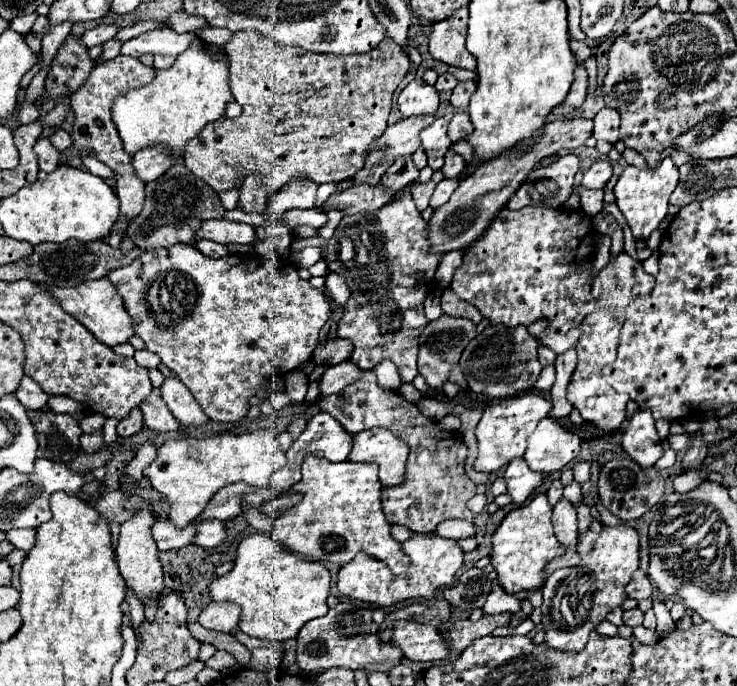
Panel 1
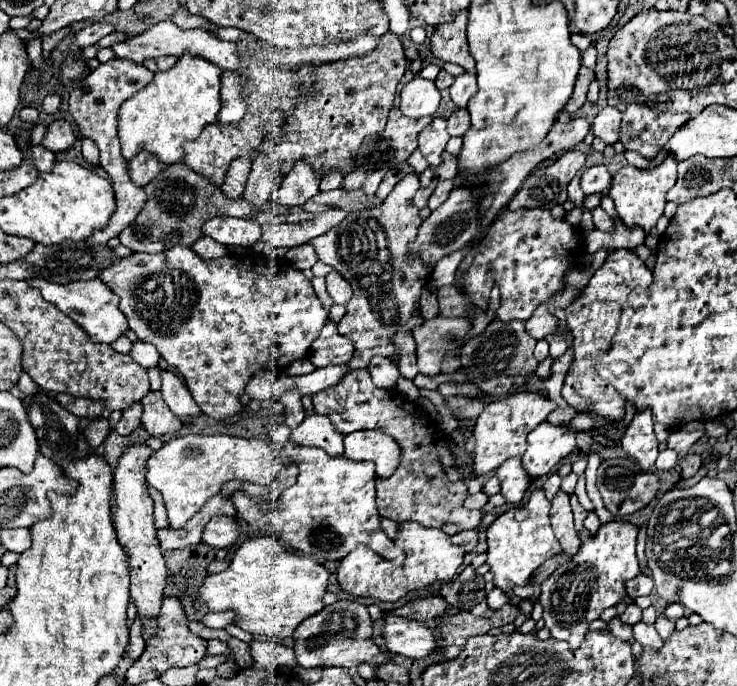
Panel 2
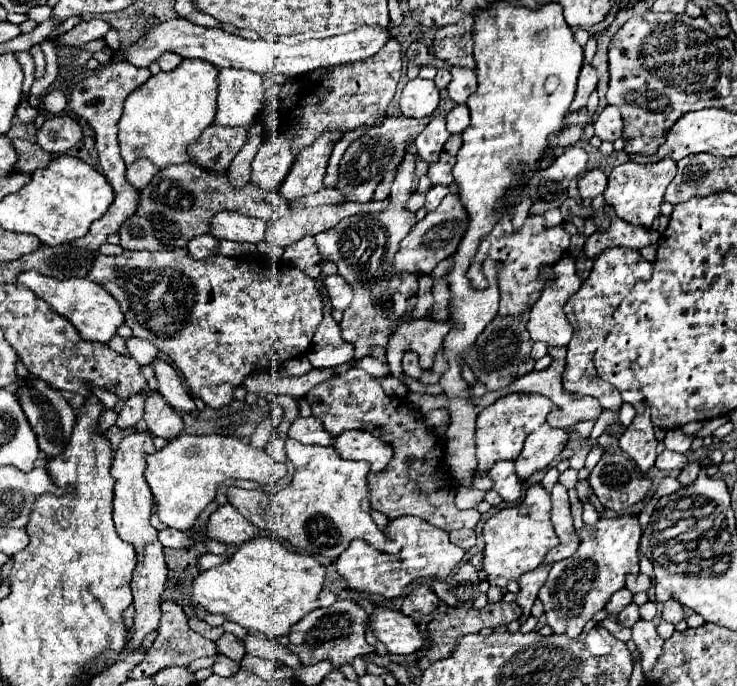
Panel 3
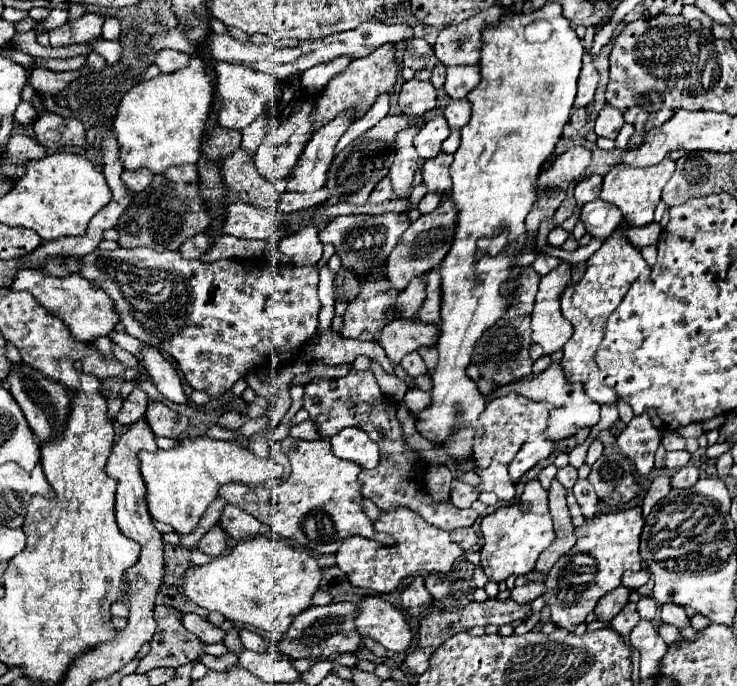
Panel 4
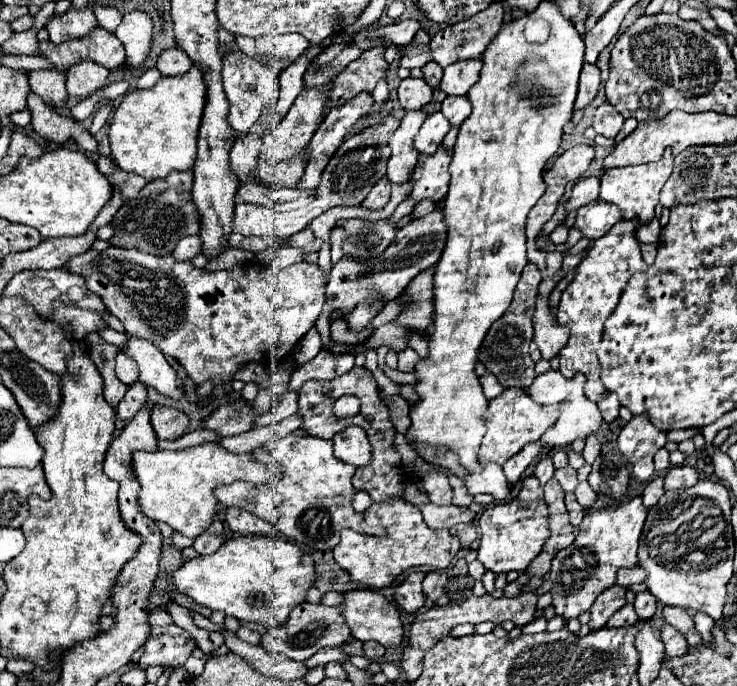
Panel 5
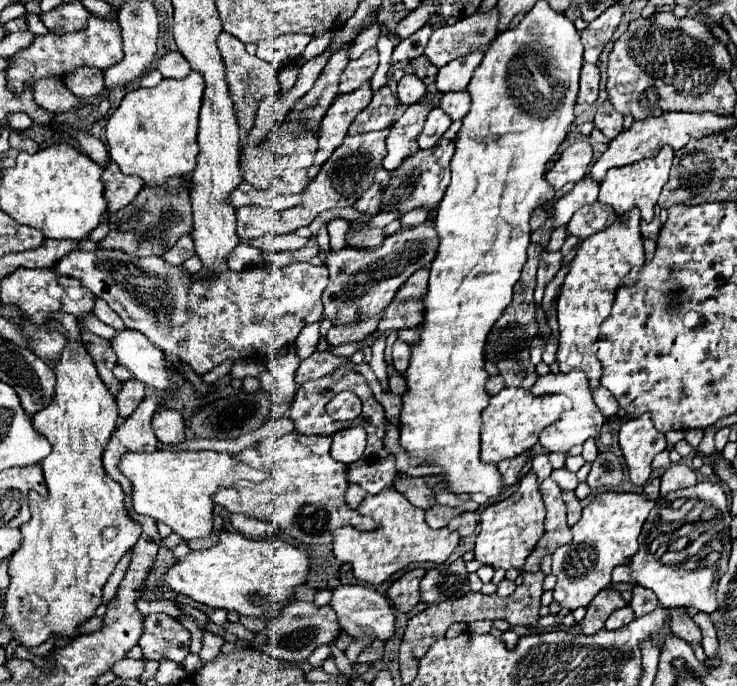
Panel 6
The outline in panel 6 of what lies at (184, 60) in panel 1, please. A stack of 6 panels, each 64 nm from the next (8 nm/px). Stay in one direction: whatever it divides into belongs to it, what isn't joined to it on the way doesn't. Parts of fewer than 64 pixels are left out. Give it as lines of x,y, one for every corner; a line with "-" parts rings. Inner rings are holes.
192,70
182,80
162,78
156,88
138,88
122,98
120,106
106,120
110,158
120,166
122,174
136,174
146,186
158,186
172,176
190,176
194,172
202,92
204,78

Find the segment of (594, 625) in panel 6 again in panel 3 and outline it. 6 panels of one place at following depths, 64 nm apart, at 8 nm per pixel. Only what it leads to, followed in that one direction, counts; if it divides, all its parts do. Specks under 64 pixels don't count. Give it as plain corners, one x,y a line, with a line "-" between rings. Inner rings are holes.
618,590
612,598
610,598
610,602
608,602
608,606
606,606
606,612
608,612
608,616
616,616
616,614
620,614
620,610
624,608
624,606
628,606
632,602
632,594
630,594
630,590

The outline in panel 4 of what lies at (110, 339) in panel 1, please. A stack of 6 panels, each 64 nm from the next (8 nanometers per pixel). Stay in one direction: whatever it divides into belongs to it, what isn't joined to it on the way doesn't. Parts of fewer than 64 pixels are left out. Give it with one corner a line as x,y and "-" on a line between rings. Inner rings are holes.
28,268
28,270
18,270
18,276
10,290
28,290
50,314
58,316
68,324
72,336
80,342
92,342
92,338
108,336
108,332
114,330
114,326
120,322
120,316
114,308
114,302
92,282
82,278
80,274
72,274
66,278
54,278
44,274
38,268

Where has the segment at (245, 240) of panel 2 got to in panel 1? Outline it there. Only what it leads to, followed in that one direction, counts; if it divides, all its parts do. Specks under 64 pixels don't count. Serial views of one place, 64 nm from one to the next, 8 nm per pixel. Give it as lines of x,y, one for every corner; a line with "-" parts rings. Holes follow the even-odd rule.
206,220
196,232
196,240
212,240
220,244
252,244
254,226
226,222
226,220

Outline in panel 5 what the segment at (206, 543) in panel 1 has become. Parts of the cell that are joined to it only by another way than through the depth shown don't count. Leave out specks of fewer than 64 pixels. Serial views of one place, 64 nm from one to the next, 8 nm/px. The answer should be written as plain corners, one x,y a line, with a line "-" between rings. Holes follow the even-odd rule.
226,508
226,522
234,534
242,534
242,536
274,534
272,524
268,524
266,520
260,520
254,514
248,514
246,510
240,510
240,508

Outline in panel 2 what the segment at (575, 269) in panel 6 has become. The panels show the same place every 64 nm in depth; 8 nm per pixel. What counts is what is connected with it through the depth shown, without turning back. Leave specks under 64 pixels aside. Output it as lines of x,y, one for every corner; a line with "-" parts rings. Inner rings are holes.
612,250
602,268
596,270
588,286
572,302
572,312
568,314
568,328
574,334
574,364
566,376
562,396
570,406
574,406
582,414
596,414
610,422
620,422
624,418
626,400
616,392
616,388
612,388
612,384
604,382
598,376
594,366
598,364
598,358
612,346
612,336
618,328
622,306
626,304
632,288
638,284
642,288
648,288
648,284
652,284
652,272
644,266
636,252

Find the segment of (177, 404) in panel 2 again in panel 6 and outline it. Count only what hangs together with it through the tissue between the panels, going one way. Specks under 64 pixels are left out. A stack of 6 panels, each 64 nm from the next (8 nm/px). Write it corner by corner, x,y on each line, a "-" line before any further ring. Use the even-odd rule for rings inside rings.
128,328
116,332
112,348
118,356
118,362
124,364
136,376
136,380
160,392
170,390
164,352
156,348
142,332
134,332

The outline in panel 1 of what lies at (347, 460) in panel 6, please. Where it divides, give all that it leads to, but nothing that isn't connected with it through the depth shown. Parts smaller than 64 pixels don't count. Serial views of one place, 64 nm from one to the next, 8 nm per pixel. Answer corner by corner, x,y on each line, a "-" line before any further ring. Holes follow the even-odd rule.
372,428
354,434
350,462
376,462
380,466
380,482
388,488
404,482
408,460
408,444
398,440
386,428

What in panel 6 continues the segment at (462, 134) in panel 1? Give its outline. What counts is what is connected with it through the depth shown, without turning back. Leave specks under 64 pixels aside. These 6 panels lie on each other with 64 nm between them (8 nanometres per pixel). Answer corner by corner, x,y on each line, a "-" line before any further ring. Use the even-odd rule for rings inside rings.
448,92
442,96
440,108
450,116
452,122
462,120
470,112
470,94
468,92

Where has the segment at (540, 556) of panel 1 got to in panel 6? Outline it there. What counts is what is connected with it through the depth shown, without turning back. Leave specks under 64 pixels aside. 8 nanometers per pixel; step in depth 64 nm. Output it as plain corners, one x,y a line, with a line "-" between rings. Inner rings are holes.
528,472
520,480
520,488
516,494
488,506
480,514
480,534
474,546
476,560
486,566
492,566
494,570
498,568
522,570
526,558
532,554
538,540
544,536
544,518
546,518
546,508
540,496
540,484
536,480
536,474

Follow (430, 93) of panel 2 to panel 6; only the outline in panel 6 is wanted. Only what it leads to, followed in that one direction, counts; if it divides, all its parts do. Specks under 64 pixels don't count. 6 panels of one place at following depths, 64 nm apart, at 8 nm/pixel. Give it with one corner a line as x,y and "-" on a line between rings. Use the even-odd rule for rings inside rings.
406,74
400,82
398,82
398,100
406,106
420,102
424,96
428,94
426,84
414,76
414,74

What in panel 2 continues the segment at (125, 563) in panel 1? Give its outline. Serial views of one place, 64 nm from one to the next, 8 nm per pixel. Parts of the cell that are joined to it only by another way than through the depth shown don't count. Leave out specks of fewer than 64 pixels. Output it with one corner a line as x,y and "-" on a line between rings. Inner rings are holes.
146,444
128,446
126,452
120,456
118,466
114,470
114,488
116,488
116,516
114,516
114,528
118,534
118,542
124,546
128,554
128,568
130,568
130,596
136,598
136,608
146,622
148,618
156,618
160,612
162,602
162,590
166,586
166,564
162,558
160,544
156,540
156,528
152,520
152,498
146,490
146,460
152,454
152,450

